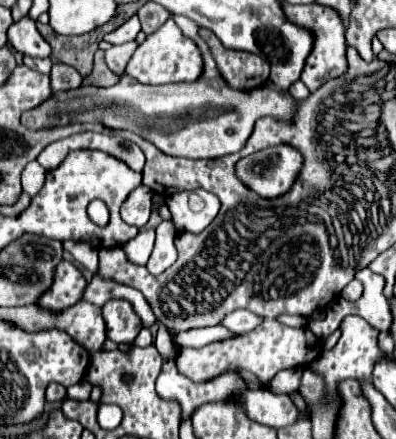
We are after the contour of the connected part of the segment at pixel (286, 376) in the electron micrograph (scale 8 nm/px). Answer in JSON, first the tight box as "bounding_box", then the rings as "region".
{"bounding_box":[267,369,301,395],"region":[[[287,369],[279,371],[267,385],[267,389],[275,395],[291,395],[299,389],[301,383],[301,369]]]}

